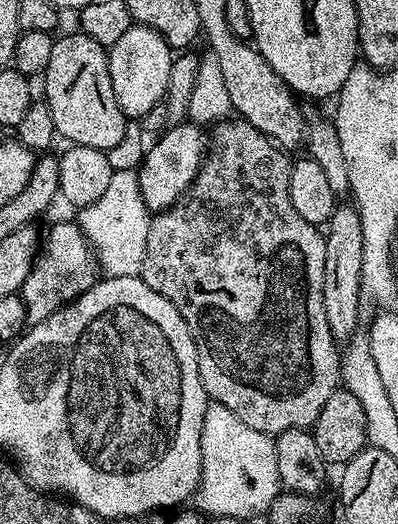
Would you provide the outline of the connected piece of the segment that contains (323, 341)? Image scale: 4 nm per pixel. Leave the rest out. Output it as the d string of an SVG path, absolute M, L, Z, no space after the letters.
M225 119L217 121L210 129L210 144L206 149L204 162L187 193L172 206L171 209L159 210L149 220L146 231L146 259L142 263L140 276L158 295L166 295L174 307L186 319L196 344L196 358L200 382L205 393L212 401L222 403L222 407L230 407L246 427L254 427L254 431L262 431L275 435L291 429L311 430L316 424L318 415L322 415L322 407L326 407L326 399L342 381L342 355L338 342L330 335L330 323L326 321L326 306L322 303L322 279L326 275L326 243L324 233L317 226L306 223L302 215L290 200L290 171L293 158L280 146L275 145L258 127L249 121Z

